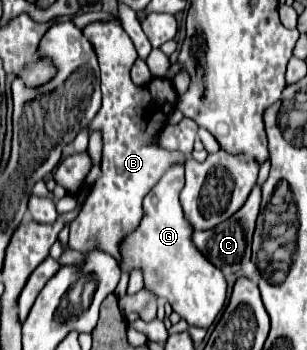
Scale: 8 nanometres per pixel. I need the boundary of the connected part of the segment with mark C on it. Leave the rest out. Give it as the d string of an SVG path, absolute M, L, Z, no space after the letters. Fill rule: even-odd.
M255 185L253 191L249 193L245 205L235 215L231 215L231 219L219 223L215 229L193 233L193 243L199 247L199 251L203 255L207 255L207 259L211 259L211 263L215 267L223 269L225 275L239 273L241 267L245 265L245 261L251 259L251 239L253 239L255 221L257 221L257 215L259 215L259 203L261 203L261 187Z

